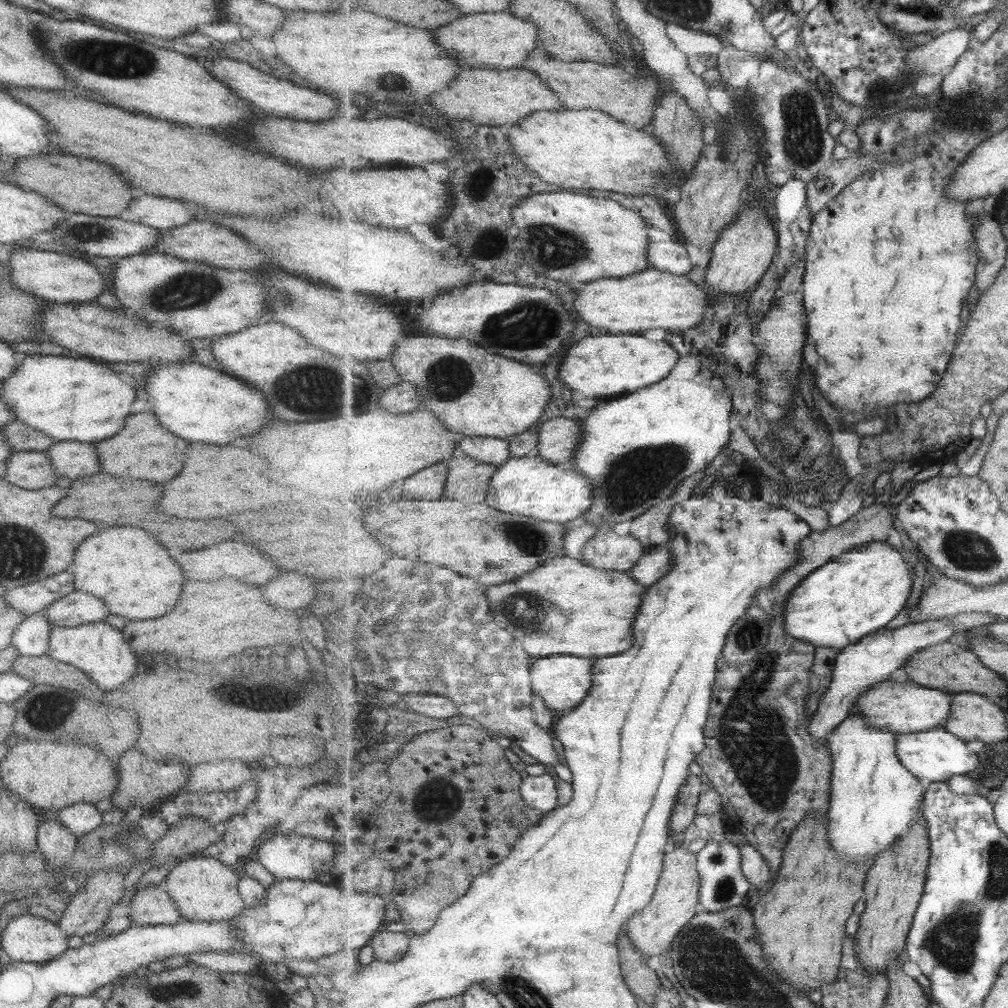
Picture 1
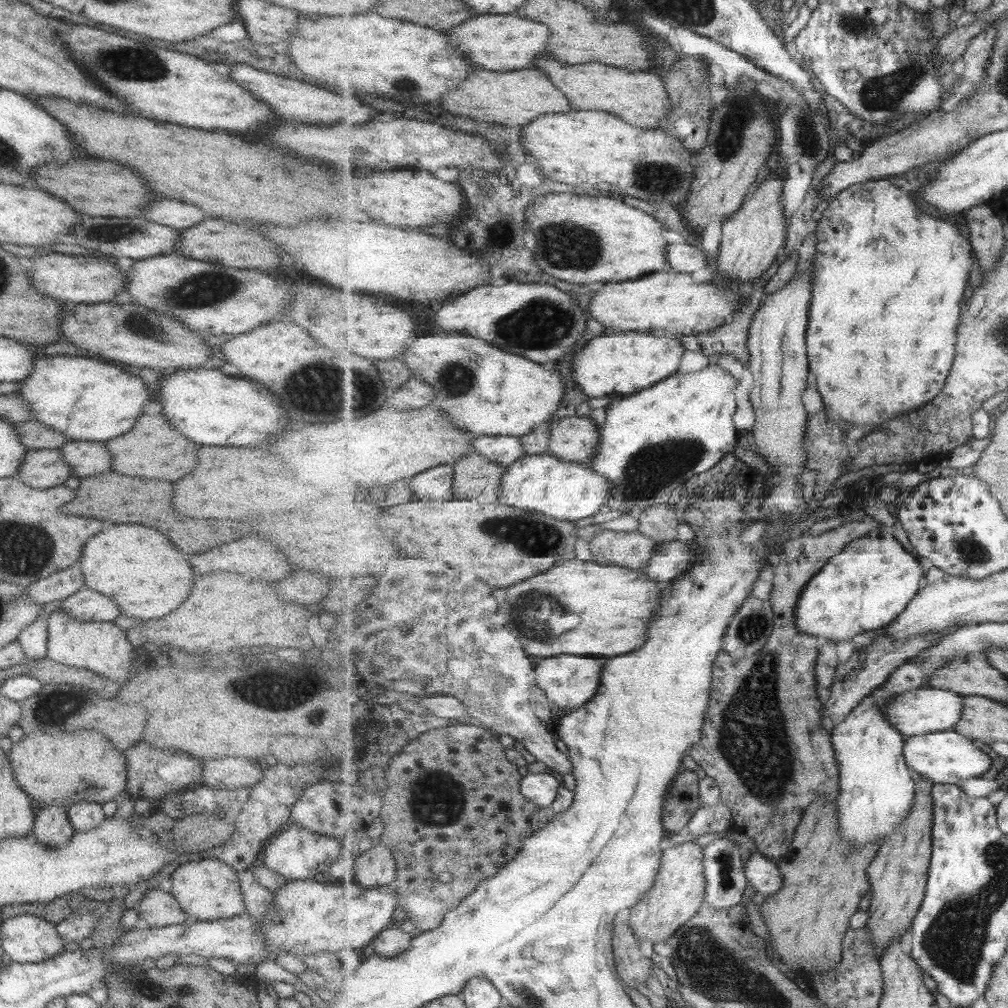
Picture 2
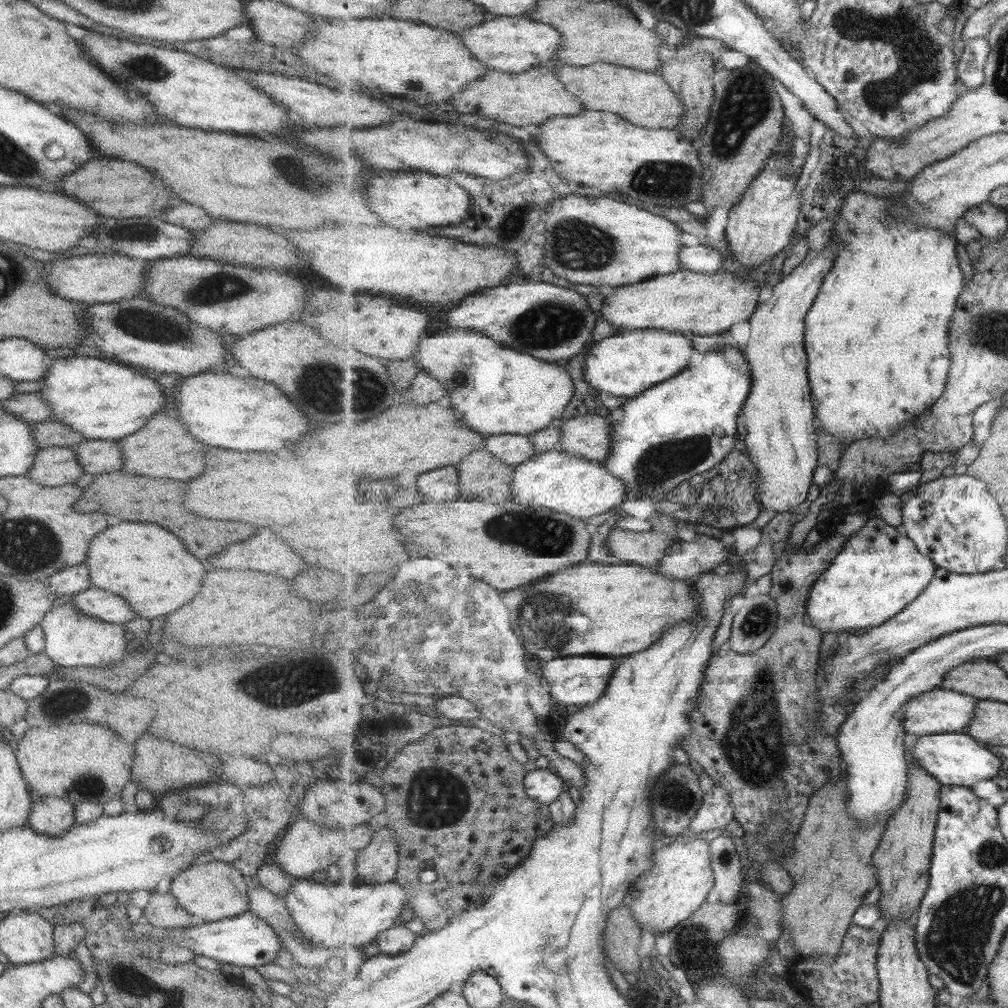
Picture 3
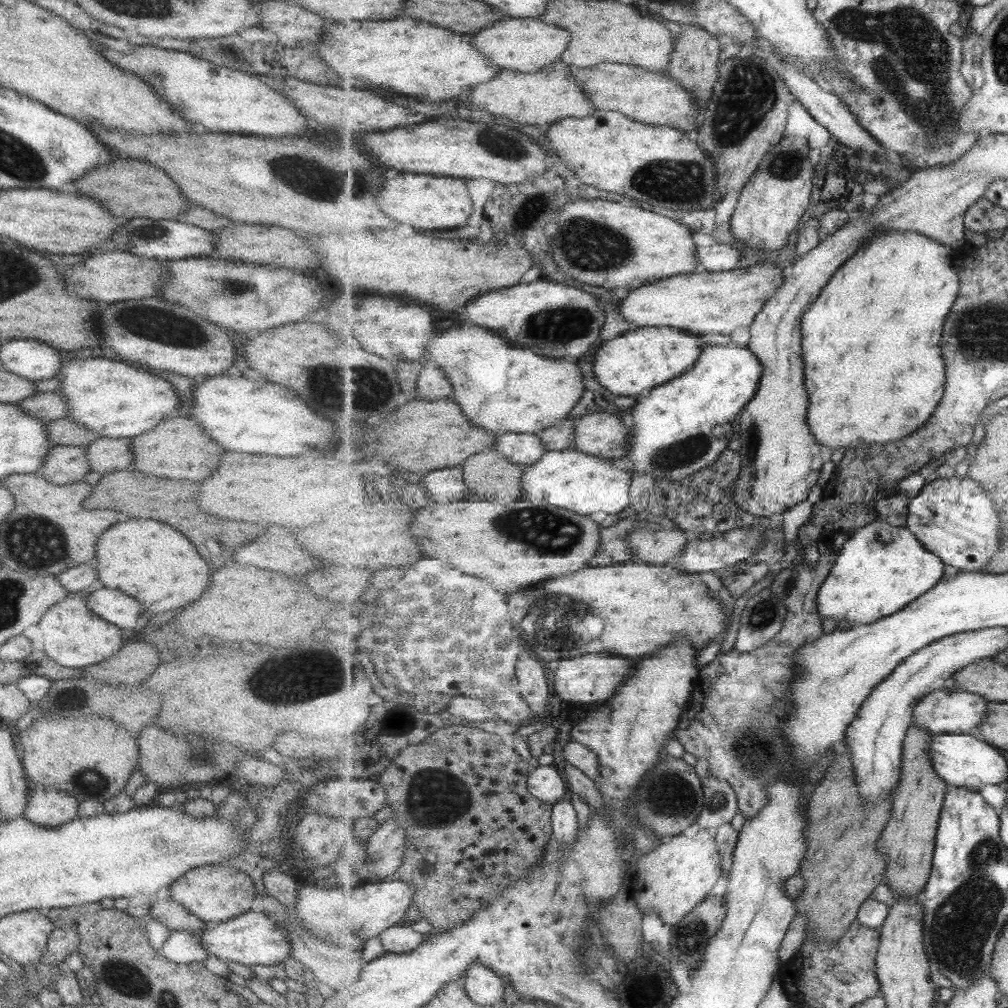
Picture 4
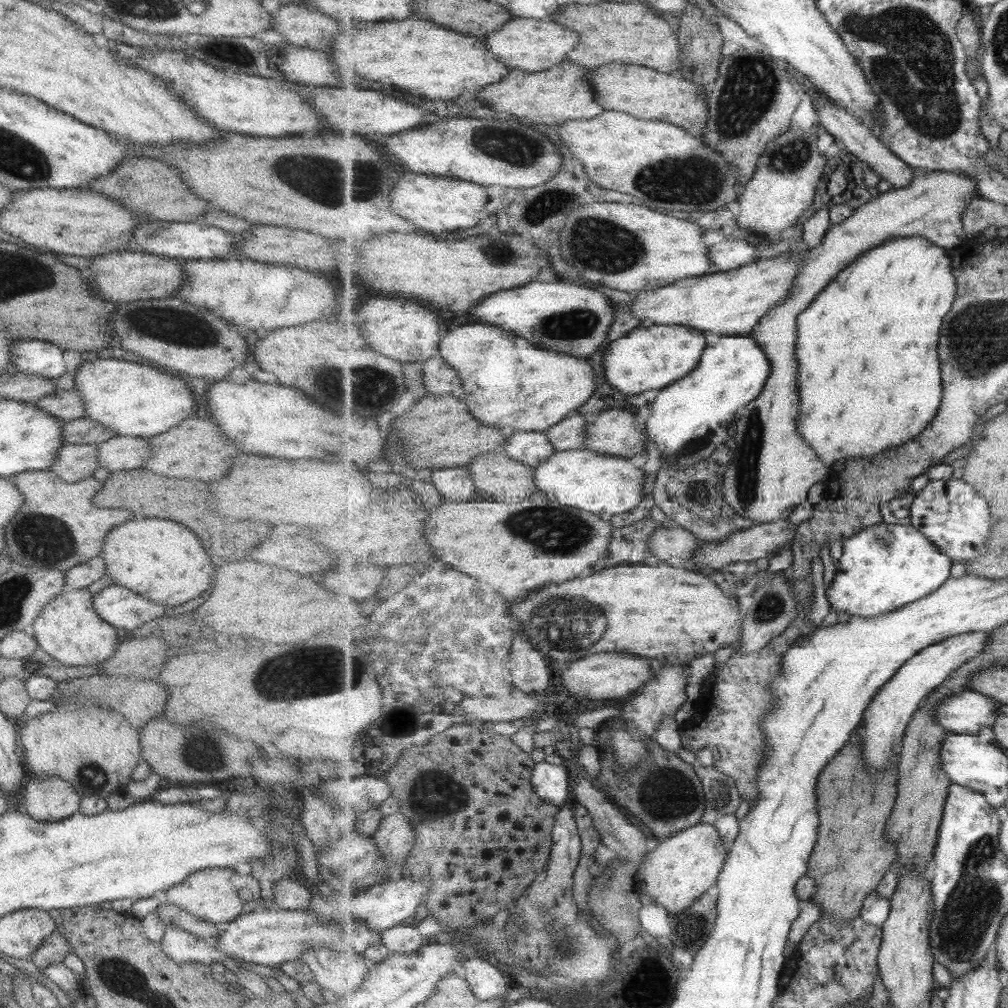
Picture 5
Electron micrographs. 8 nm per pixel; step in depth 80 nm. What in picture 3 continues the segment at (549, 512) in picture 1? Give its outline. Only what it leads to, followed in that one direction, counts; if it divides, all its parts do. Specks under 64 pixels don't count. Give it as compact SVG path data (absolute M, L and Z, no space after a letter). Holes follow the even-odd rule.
M558 449L538 453L517 465L510 489L511 502L515 504L542 506L583 520L604 512L616 513L622 502L627 500L625 483L608 472L605 463L571 456Z

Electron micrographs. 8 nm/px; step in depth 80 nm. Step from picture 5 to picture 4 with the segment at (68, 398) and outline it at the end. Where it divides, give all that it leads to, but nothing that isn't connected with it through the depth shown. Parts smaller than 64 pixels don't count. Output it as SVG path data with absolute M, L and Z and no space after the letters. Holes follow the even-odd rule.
M56 391L37 392L37 394L27 396L16 404L25 414L45 423L66 416L67 403Z

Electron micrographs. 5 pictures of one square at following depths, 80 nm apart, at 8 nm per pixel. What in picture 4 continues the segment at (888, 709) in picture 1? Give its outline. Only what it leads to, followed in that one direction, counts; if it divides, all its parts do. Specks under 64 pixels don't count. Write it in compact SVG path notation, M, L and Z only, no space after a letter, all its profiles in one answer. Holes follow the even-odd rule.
M947 687L928 694L918 702L914 708L912 726L928 728L928 731L933 735L971 734L971 731L979 731L981 724L986 719L987 705L989 705L989 701L983 695Z

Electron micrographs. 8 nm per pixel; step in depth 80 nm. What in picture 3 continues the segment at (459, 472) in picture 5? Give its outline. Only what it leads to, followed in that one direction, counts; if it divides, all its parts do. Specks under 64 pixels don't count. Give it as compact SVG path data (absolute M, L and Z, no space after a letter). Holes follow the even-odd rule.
M439 467L418 475L417 490L423 500L434 502L455 502L461 497L458 467Z

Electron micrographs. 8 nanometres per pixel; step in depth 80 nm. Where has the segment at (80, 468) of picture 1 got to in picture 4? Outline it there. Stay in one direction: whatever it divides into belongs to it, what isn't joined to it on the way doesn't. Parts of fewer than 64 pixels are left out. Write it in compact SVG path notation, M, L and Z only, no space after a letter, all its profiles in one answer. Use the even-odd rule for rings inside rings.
M129 437L93 439L84 447L90 470L104 474L131 468L132 452L128 440Z

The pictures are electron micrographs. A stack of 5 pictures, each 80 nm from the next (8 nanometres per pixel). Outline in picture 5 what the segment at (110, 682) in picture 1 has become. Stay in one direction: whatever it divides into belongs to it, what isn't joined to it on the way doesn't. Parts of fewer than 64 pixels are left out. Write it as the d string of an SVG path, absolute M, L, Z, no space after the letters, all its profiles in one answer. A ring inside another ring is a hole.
M66 588L61 594L54 596L32 622L38 650L46 652L51 658L65 666L93 666L107 660L115 652L117 646L117 634L115 633L117 629L99 618L91 604L92 596L86 588Z

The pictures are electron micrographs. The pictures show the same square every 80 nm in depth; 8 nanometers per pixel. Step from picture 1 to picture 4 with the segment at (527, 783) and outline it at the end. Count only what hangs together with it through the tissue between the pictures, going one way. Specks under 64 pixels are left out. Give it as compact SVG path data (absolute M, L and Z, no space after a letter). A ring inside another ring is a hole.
M555 765L539 766L532 770L529 780L530 793L551 806L563 800L568 784Z

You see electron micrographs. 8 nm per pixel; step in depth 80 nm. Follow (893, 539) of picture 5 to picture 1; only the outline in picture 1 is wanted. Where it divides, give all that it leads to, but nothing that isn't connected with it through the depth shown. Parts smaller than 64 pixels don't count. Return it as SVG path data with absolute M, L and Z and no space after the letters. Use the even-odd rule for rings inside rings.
M886 541L861 545L814 570L791 591L785 603L785 630L793 638L806 640L815 646L844 649L857 644L867 635L884 629L901 610L910 606L918 593L915 573L912 565L907 564L905 558Z

